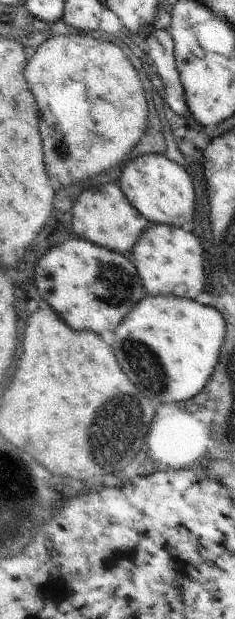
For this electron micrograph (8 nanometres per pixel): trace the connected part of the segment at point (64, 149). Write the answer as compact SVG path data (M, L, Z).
M90 33L55 35L39 45L24 69L25 79L41 111L39 131L43 139L45 167L49 177L57 179L63 187L89 179L121 163L125 155L137 147L149 125L149 107L141 79L125 54L117 44L96 39Z

